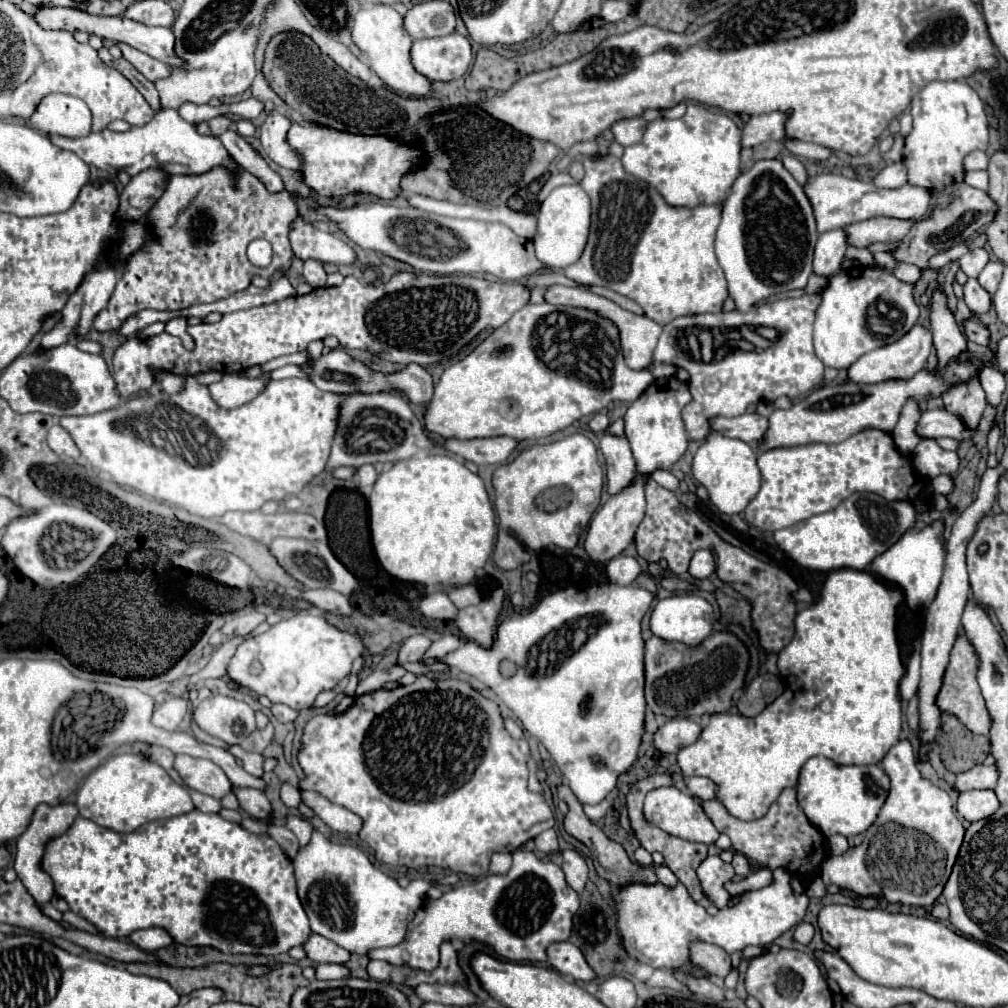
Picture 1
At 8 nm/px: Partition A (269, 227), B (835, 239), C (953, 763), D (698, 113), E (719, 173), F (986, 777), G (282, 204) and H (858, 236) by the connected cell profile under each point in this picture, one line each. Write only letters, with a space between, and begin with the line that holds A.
A G
B
C
D E
F
H

